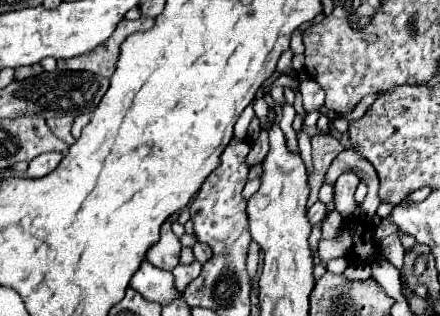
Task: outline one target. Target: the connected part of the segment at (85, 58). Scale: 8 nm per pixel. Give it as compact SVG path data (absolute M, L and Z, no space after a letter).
M141 16L139 20L121 20L117 30L105 44L101 44L89 54L57 60L57 68L59 70L87 70L87 72L95 72L99 76L111 78L115 72L117 56L119 56L119 46L125 42L125 38L133 32L149 30L151 26L153 26L153 18L147 18L147 16Z

